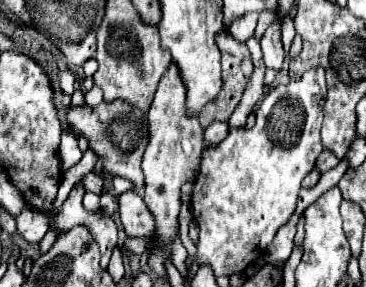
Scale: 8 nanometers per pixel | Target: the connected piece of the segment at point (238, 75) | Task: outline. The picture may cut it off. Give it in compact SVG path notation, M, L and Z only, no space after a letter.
M220 31L216 35L216 45L222 51L222 81L224 87L220 95L202 109L202 125L208 127L212 121L228 121L236 105L242 99L242 93L250 81L254 65L250 63L250 51L244 43L236 41L232 35Z

